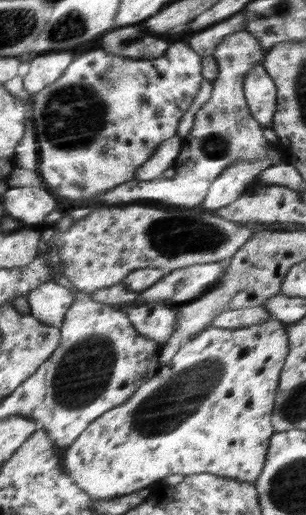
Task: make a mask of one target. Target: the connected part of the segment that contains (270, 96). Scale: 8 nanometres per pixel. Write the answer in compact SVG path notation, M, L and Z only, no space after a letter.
M253 66L244 76L244 94L252 115L262 127L271 127L277 110L276 82L264 66Z

